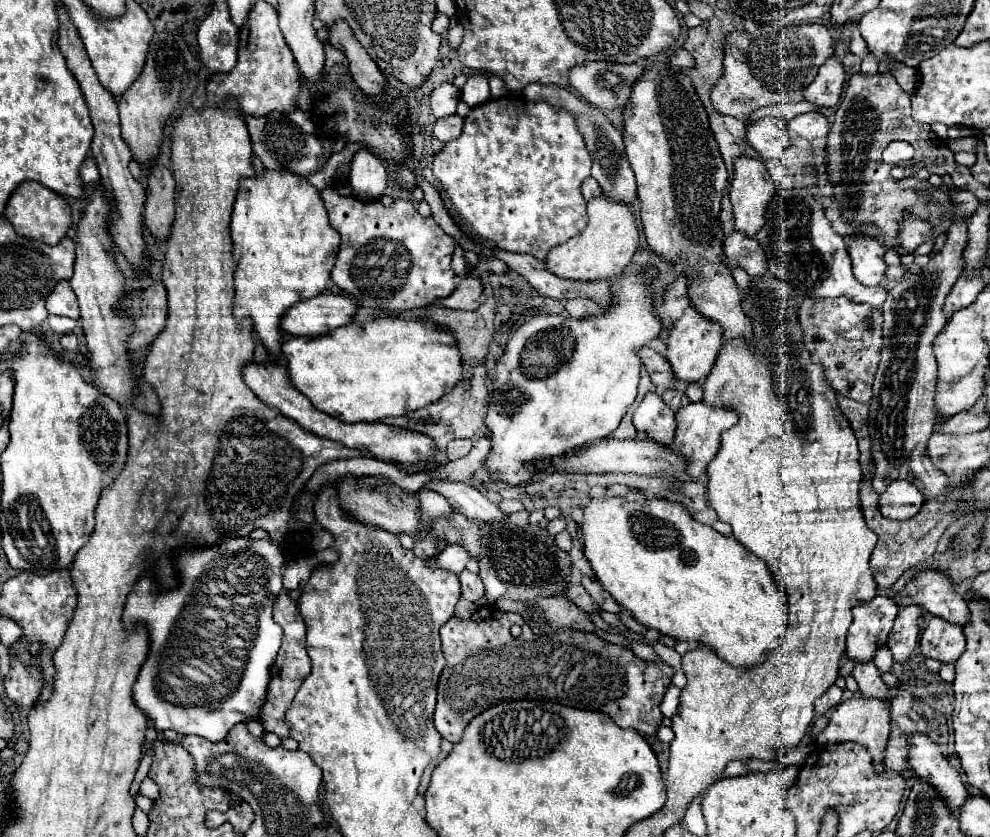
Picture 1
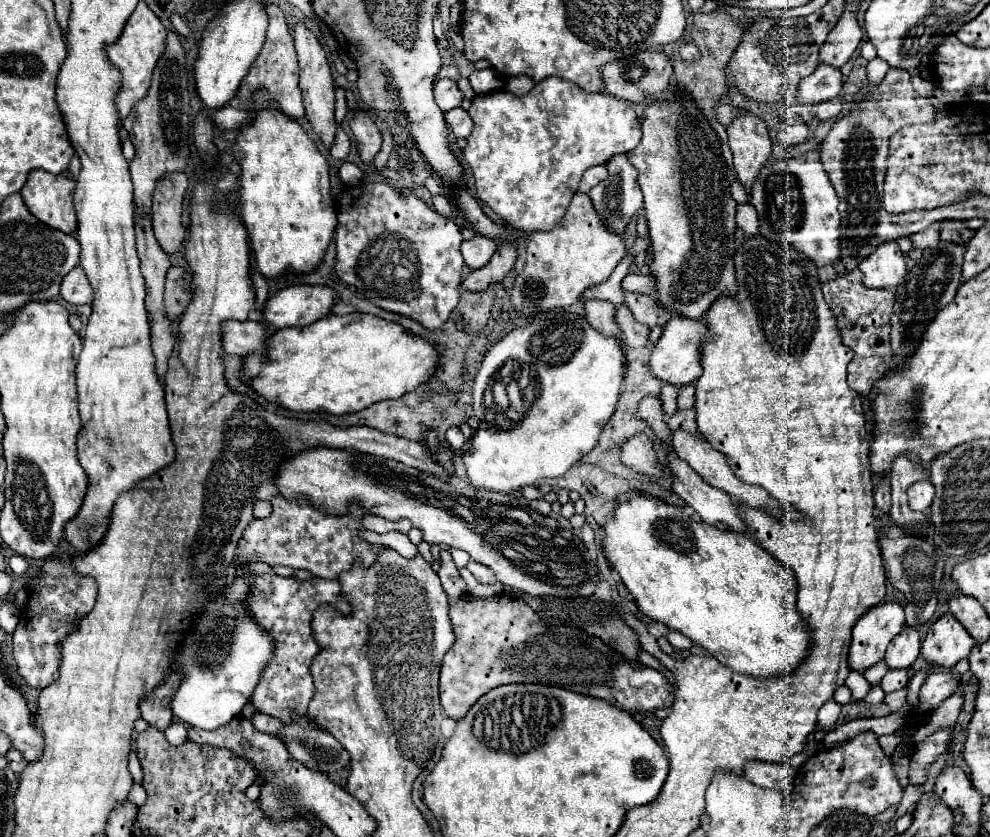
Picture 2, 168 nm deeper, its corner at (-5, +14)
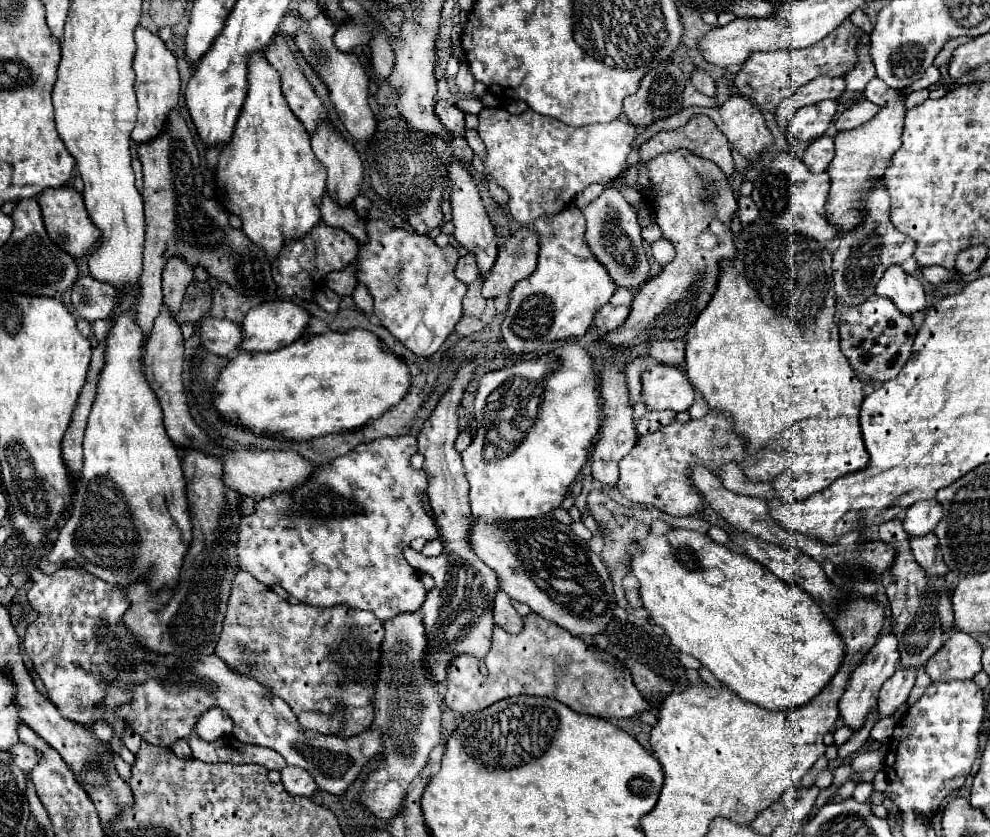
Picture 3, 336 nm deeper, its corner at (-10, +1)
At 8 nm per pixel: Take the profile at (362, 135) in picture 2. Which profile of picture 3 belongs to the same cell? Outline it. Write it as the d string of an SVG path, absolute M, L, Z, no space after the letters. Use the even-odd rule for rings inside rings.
M323 13L315 19L309 19L303 23L307 25L307 29L301 29L295 35L295 45L297 49L305 55L307 63L319 73L319 77L327 83L329 91L331 91L331 101L335 105L335 111L339 115L339 119L343 121L345 129L353 135L355 141L359 143L369 143L369 139L373 137L375 129L377 129L377 119L367 103L369 93L369 69L367 65L361 63L361 59L357 55L351 53L339 53L333 45L333 35L337 31L337 25L331 25L331 21L327 21L327 17L323 17Z

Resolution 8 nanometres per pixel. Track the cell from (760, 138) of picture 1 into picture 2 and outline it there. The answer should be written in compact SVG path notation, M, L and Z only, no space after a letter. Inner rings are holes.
M804 122L786 126L786 128L780 130L780 140L786 146L790 146L790 144L802 144L802 142L808 142L810 138L812 138L812 132L808 130L808 126Z

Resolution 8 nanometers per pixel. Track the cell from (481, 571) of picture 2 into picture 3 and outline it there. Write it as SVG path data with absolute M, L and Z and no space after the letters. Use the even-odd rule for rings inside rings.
M503 591L495 593L493 619L495 619L497 625L503 625L503 629L507 629L507 631L511 631L511 633L519 633L519 629L523 627L521 615L513 609L511 597L507 597L507 593L503 593Z

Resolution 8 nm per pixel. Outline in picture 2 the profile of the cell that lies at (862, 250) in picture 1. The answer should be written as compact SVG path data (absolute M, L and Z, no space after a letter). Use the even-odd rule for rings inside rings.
M886 242L860 264L860 270L866 288L896 288L904 280L908 266L898 244Z

